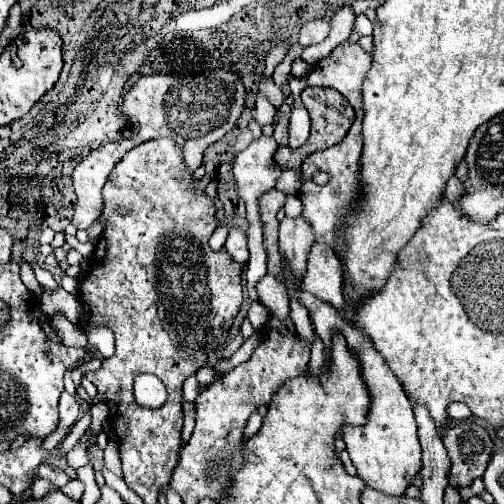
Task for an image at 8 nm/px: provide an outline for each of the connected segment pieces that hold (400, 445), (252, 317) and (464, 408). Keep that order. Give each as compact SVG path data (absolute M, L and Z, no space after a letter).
M298 293L298 299L308 307L310 319L314 325L314 331L320 335L324 341L324 357L330 357L330 345L332 345L332 335L342 333L350 345L350 349L358 355L362 363L362 373L364 381L370 393L370 413L368 413L368 423L364 427L352 427L346 425L342 431L342 439L346 441L346 449L350 453L350 459L358 471L358 477L364 479L366 487L372 487L376 491L382 491L386 495L396 495L402 497L404 491L412 485L412 479L420 473L422 469L422 449L418 443L418 433L416 433L416 419L412 405L408 397L402 393L402 387L398 385L398 379L390 373L386 361L382 361L382 355L374 349L372 339L350 325L348 321L342 319L338 309L332 305L326 305L324 301L318 301L316 297L308 293Z
M250 305L246 317L248 317L248 321L252 323L254 329L260 330L262 325L268 321L270 312L264 307L264 305Z
M452 403L452 405L448 407L448 415L450 415L450 419L454 419L454 421L466 421L466 419L472 419L472 417L474 417L472 411L468 409L468 405L464 405L464 403Z

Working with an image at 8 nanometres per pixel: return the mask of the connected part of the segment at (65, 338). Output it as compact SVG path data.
M54 315L52 325L54 325L54 331L58 331L60 341L64 345L68 345L68 347L84 347L84 345L88 345L88 339L82 333L82 329L78 325L70 323L64 315Z

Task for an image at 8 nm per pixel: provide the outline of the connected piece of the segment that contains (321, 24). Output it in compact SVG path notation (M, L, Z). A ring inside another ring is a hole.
M308 21L298 33L298 43L300 43L300 47L320 43L320 41L324 41L328 37L328 31L330 31L328 21Z

